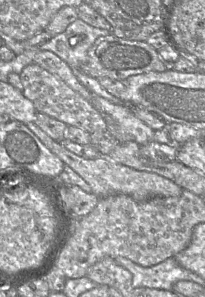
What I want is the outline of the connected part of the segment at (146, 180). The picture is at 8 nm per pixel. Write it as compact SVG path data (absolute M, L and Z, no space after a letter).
M34 122L26 123L26 126L40 139L40 141L64 164L72 168L81 176L92 188L92 193L98 197L106 197L114 194L125 194L136 201L145 201L154 197L176 197L183 189L169 179L161 177L154 173L137 171L130 167L118 164L108 157L100 156L95 159L82 158L53 140L44 131L42 131Z

